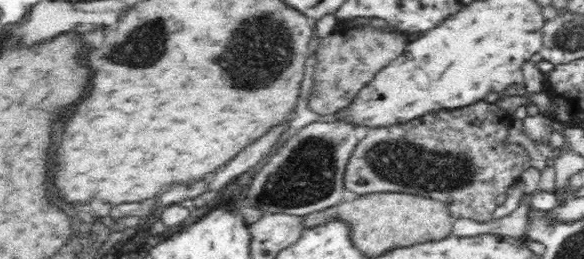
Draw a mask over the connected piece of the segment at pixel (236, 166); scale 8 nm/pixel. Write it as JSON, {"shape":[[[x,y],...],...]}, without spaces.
{"shape":[[[287,123],[283,127],[275,127],[259,143],[244,148],[231,161],[227,161],[213,177],[210,177],[211,189],[219,189],[229,183],[233,177],[245,177],[247,173],[251,174],[253,169],[256,170],[268,157],[271,147],[280,139],[280,136],[288,129],[288,126]]]}

